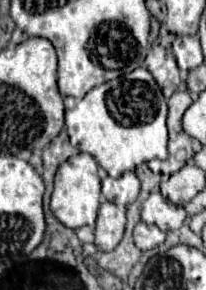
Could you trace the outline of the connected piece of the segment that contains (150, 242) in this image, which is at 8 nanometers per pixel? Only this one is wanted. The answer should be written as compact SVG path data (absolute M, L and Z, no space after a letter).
M140 221L134 227L134 241L136 241L136 247L142 249L142 251L162 245L164 239L166 239L166 233L160 231L156 225L146 225L146 223Z

